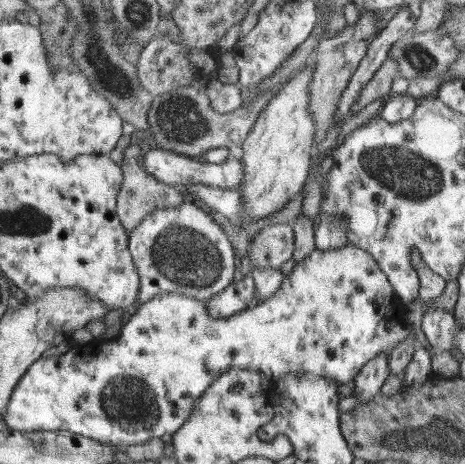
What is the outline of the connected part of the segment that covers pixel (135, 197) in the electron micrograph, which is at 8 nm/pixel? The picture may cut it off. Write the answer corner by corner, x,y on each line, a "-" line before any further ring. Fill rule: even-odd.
132,140
130,146
124,150
124,159
120,163
125,173
125,183
121,192
118,193
118,215
121,216
121,222
128,234
139,227
146,214
164,208
175,208
190,199
179,186
163,183
142,168
142,158
145,152
143,147
137,146

